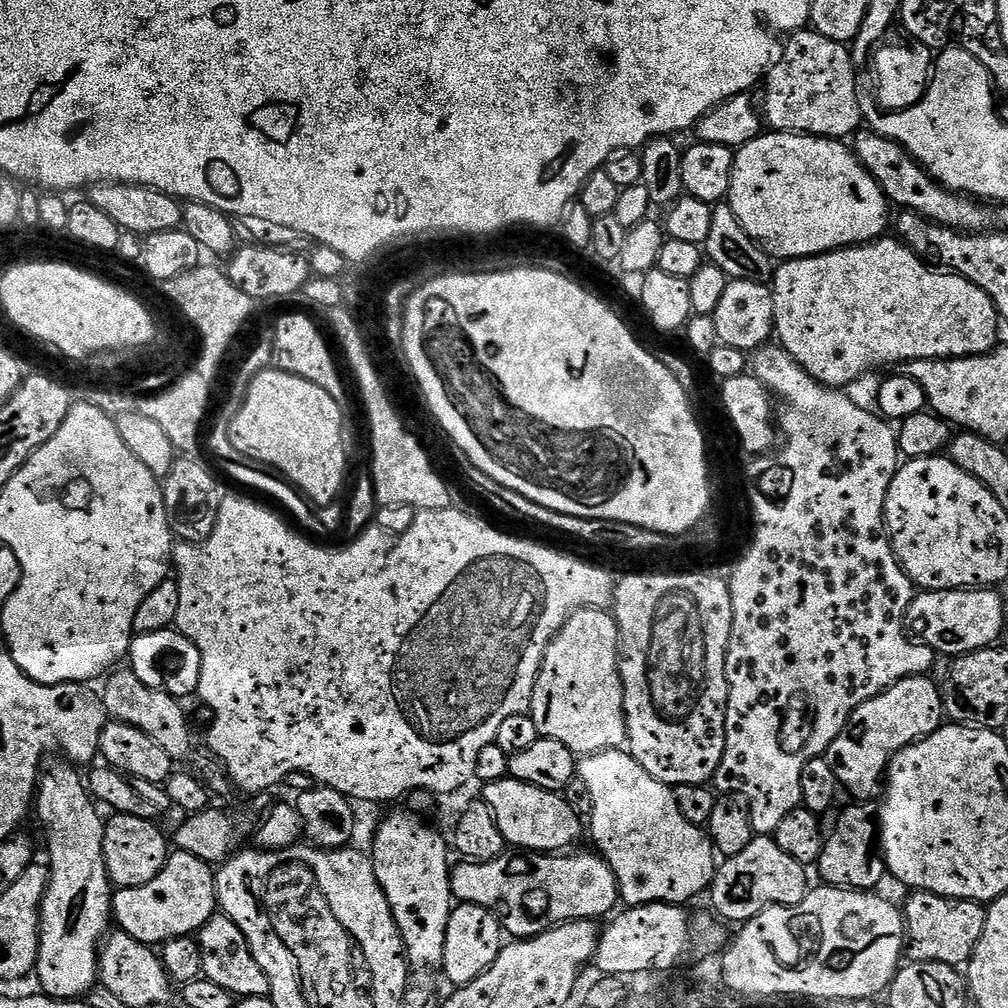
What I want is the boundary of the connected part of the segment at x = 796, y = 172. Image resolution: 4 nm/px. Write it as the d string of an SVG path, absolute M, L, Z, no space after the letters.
M768 130L754 138L735 153L732 185L726 200L746 234L780 262L875 242L890 228L890 201L878 182L874 182L870 173L860 165L860 159L847 143L826 136L801 136L798 132Z

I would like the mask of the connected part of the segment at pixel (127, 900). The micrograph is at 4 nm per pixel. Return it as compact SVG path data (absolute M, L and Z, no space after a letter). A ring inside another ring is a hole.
M176 850L166 866L146 886L119 889L112 897L112 919L119 931L149 946L163 946L167 940L195 937L210 917L217 915L216 872L213 865L194 854Z

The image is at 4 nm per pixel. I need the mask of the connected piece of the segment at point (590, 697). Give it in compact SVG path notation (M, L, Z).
M579 608L548 643L530 715L541 737L562 742L577 757L625 747L628 727L620 677L620 631L611 611Z

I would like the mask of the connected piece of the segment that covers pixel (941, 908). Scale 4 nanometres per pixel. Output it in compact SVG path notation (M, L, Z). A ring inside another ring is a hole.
M913 891L909 896L912 897L902 904L907 959L918 964L967 965L982 938L988 917L987 907L975 900L951 900L933 892Z

